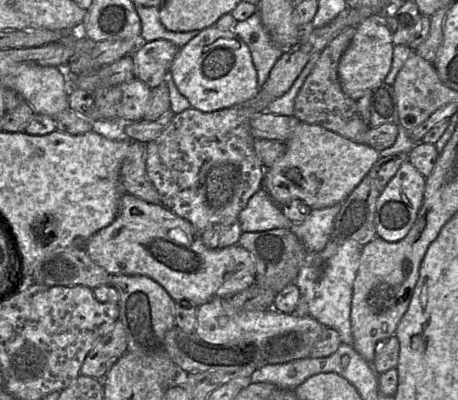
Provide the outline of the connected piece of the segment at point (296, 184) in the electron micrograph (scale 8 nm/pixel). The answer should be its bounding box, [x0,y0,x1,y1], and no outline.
[263,121,379,210]

